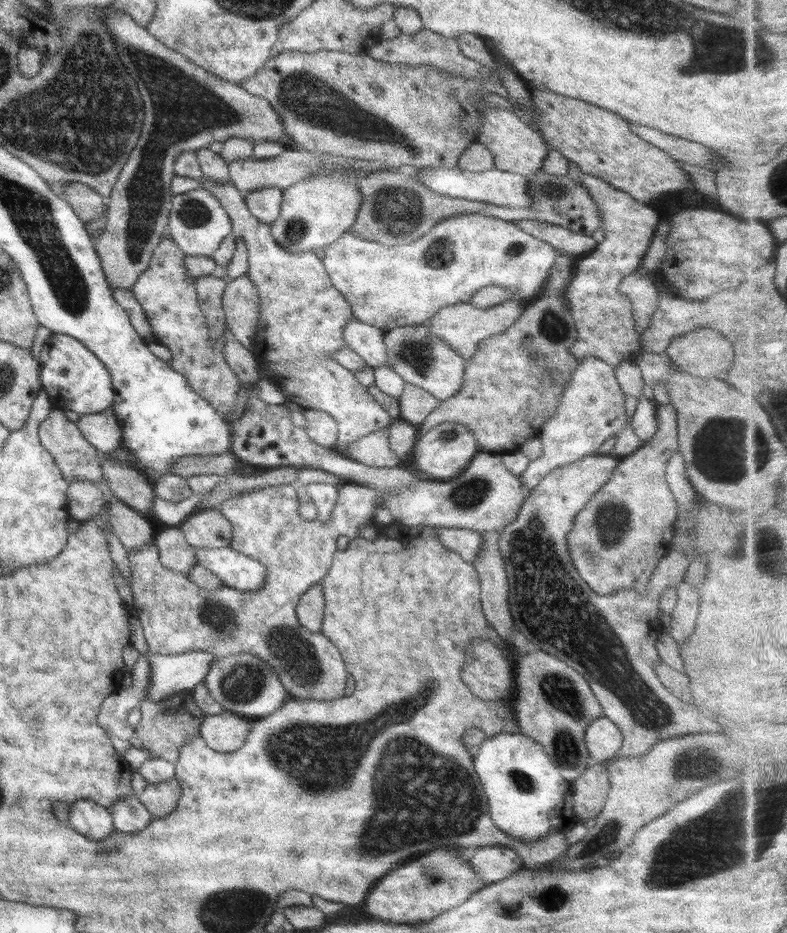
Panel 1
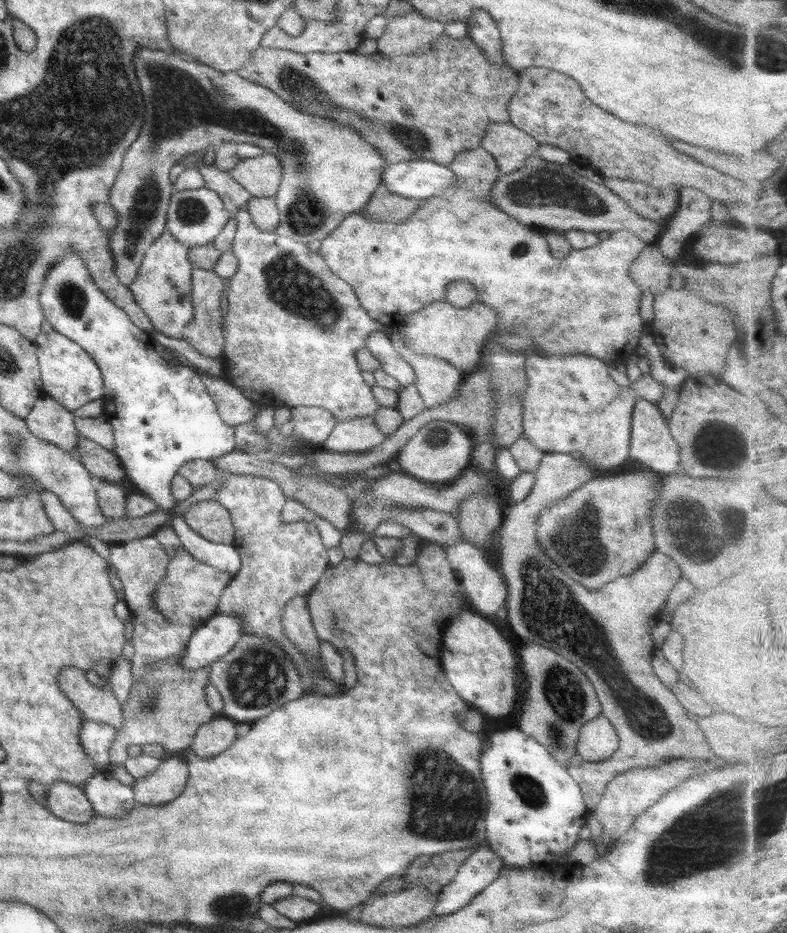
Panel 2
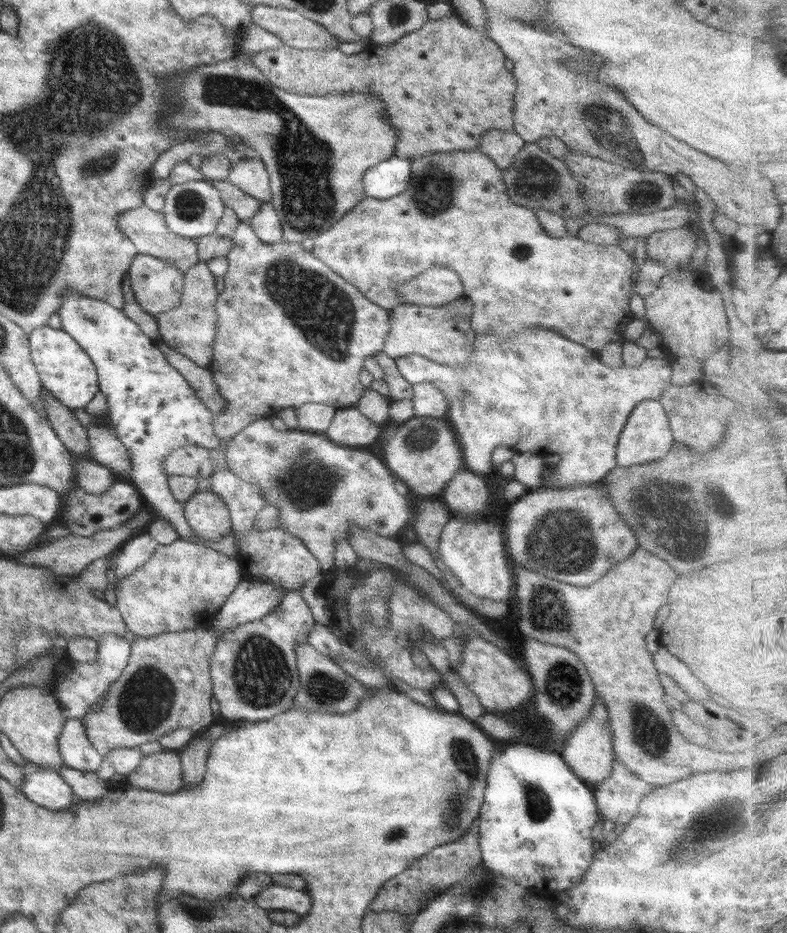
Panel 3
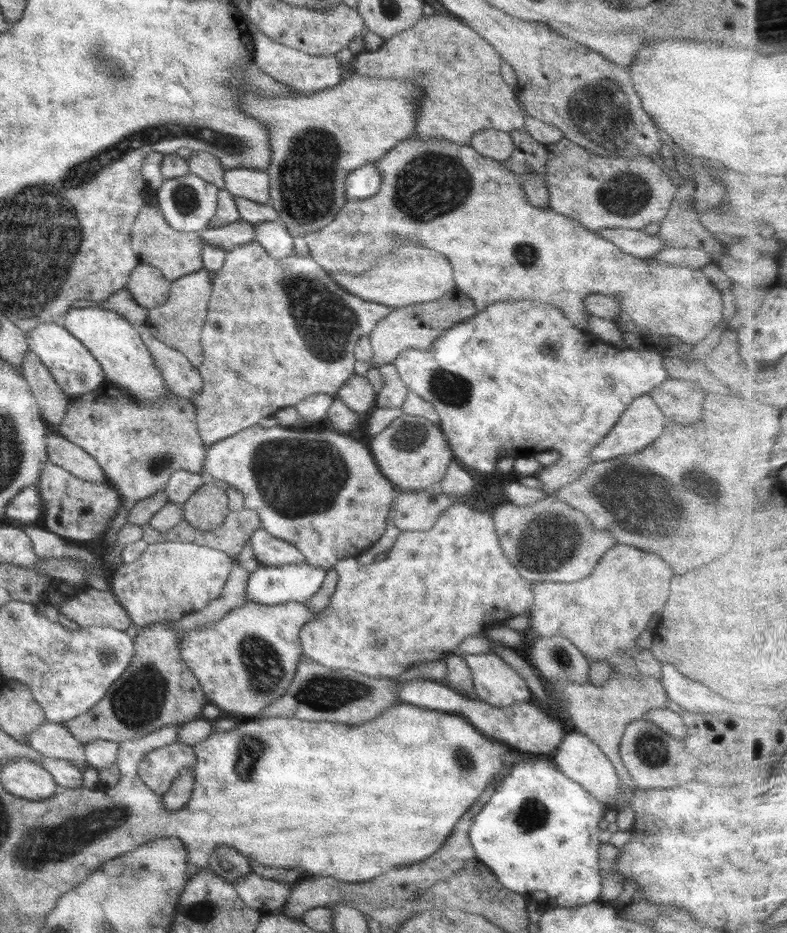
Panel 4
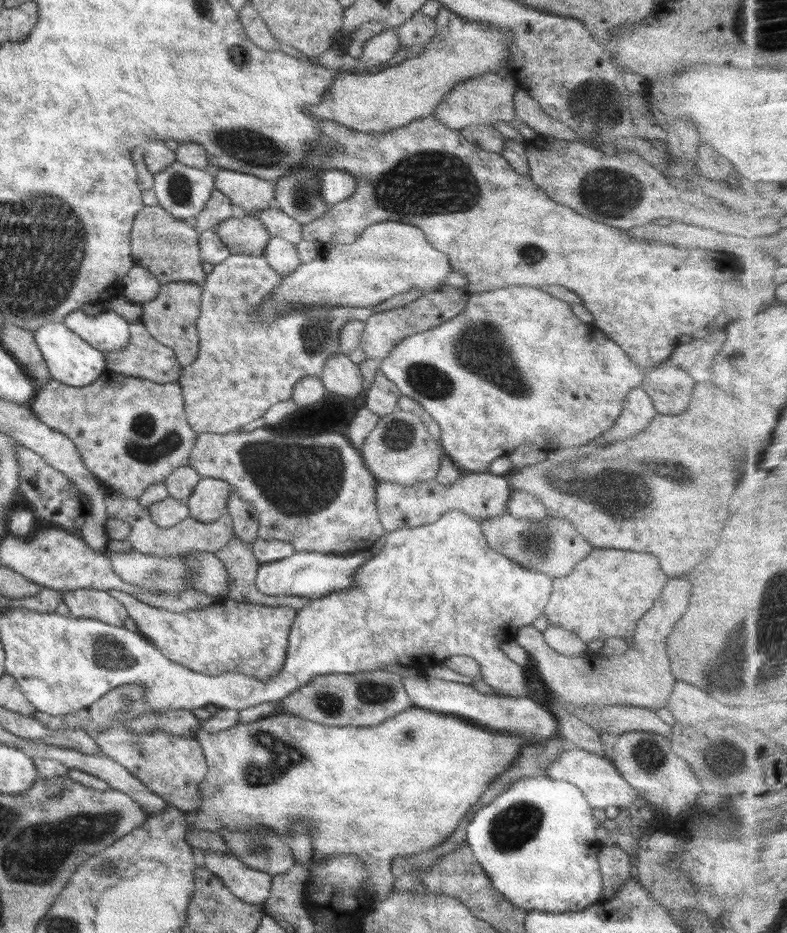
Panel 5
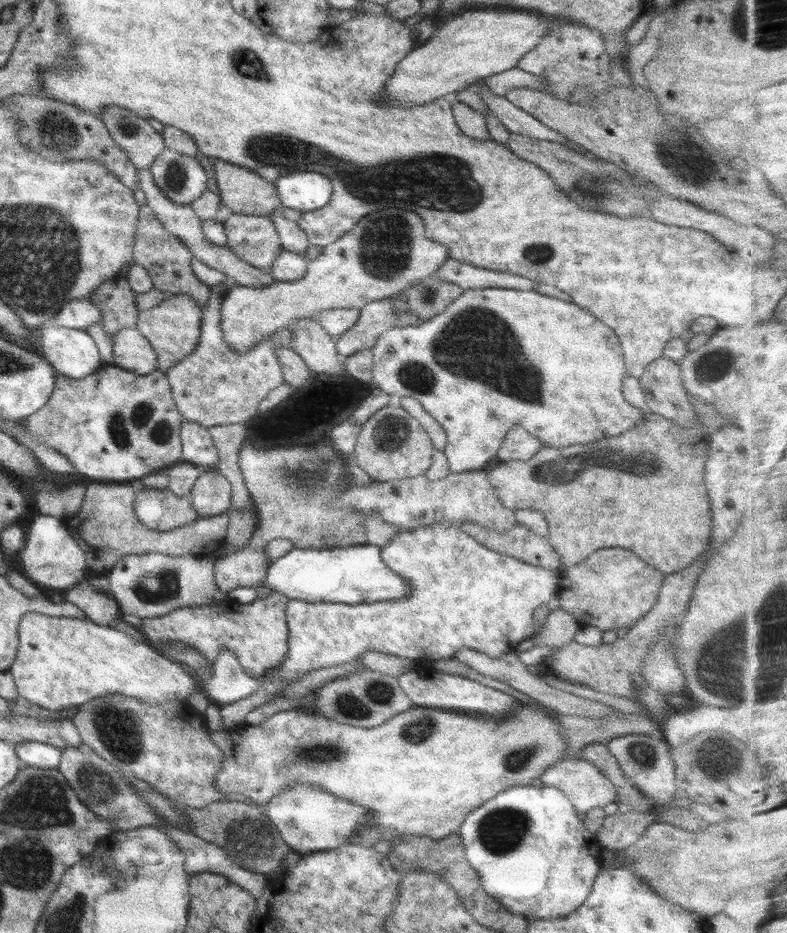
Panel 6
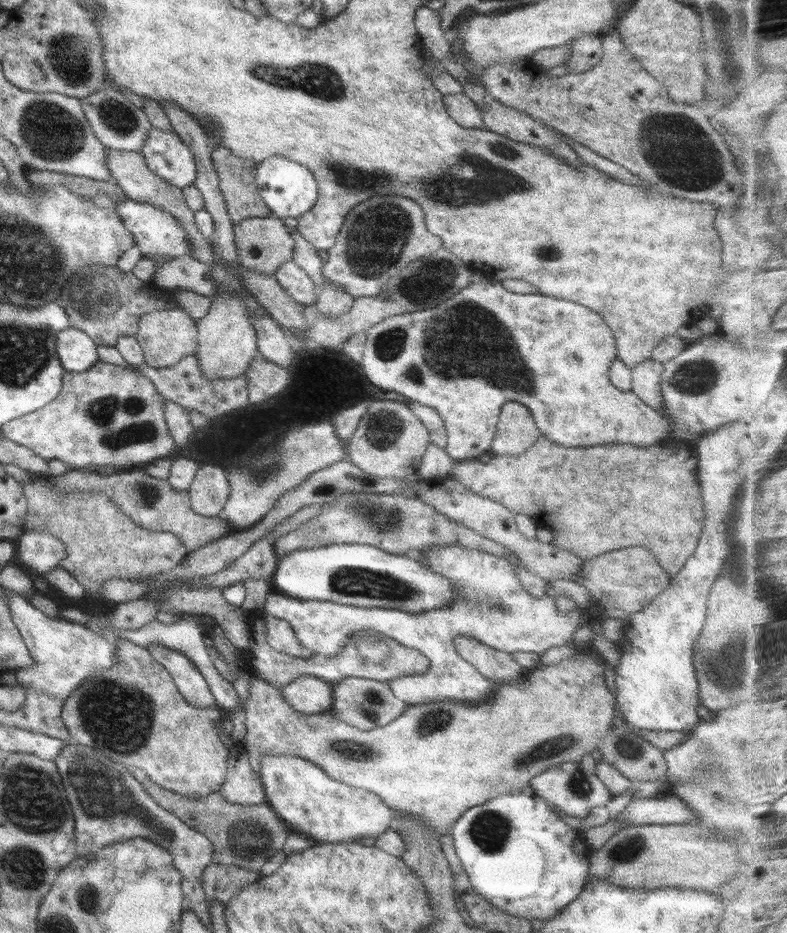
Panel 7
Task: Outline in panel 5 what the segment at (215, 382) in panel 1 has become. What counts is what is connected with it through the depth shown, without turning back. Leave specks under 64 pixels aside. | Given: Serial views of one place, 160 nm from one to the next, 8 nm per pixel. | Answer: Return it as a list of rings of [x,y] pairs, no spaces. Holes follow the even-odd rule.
[[[135,264],[123,278],[123,295],[132,303],[143,304],[158,296],[161,285],[146,267]]]

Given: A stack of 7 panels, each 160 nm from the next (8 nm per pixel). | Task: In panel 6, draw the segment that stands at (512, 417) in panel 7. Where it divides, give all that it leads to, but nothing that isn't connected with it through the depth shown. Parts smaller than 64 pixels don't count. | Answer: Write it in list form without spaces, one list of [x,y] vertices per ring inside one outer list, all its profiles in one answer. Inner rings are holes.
[[[513,424],[513,427],[508,431],[502,446],[500,446],[497,452],[497,458],[499,458],[500,461],[527,461],[530,460],[543,445],[540,439],[530,434],[527,430],[524,430],[519,424]]]

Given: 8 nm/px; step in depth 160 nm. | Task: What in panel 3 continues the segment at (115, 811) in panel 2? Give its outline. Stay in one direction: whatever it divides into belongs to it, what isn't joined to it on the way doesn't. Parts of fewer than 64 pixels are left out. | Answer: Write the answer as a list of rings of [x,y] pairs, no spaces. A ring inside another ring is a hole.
[[[63,766],[58,773],[72,789],[75,802],[80,800],[96,801],[111,792],[109,781],[102,780],[96,773],[66,766]]]

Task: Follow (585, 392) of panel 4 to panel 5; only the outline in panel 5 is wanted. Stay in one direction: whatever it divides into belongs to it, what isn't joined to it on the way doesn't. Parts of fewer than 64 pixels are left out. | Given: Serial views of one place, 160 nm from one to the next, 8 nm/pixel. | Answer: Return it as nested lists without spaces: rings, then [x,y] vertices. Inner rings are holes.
[[[500,288],[492,292],[469,293],[469,299],[465,309],[459,312],[448,322],[444,322],[427,330],[409,334],[403,338],[390,354],[381,361],[380,372],[391,380],[402,395],[413,398],[419,402],[434,420],[439,424],[441,435],[439,442],[444,454],[453,460],[453,463],[465,473],[487,472],[490,463],[498,456],[506,456],[516,446],[521,444],[535,444],[540,449],[555,451],[556,449],[581,447],[582,445],[598,442],[602,432],[611,429],[623,409],[623,402],[628,392],[644,382],[645,374],[638,370],[632,357],[624,352],[624,349],[616,344],[607,334],[604,334],[596,325],[583,323],[572,313],[566,302],[552,298],[544,290],[538,288]]]

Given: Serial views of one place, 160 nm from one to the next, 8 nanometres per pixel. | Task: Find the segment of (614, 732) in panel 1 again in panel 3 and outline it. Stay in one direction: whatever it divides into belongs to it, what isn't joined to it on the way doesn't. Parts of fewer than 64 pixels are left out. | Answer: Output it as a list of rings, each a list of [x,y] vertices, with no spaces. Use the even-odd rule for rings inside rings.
[[[597,697],[590,715],[573,730],[569,738],[562,743],[561,757],[571,771],[578,775],[588,786],[597,787],[600,782],[612,774],[615,752],[613,751],[613,736],[609,728],[609,716],[606,705]]]

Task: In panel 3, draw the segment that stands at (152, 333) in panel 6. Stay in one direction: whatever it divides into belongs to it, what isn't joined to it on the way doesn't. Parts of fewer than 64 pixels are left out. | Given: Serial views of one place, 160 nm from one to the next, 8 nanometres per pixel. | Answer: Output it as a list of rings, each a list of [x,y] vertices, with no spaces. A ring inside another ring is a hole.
[[[204,262],[192,265],[184,274],[184,286],[181,301],[176,308],[157,316],[157,325],[162,342],[176,352],[193,360],[201,367],[208,368],[212,362],[213,344],[217,333],[215,276]]]

